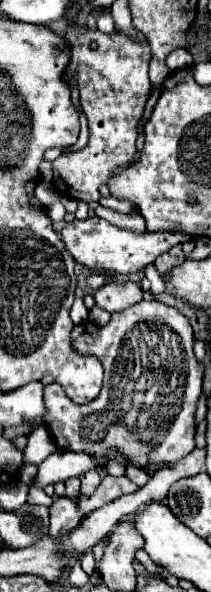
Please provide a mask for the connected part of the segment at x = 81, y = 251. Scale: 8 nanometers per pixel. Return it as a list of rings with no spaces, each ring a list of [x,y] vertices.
[[[97,216],[65,224],[65,228],[61,230],[61,236],[63,236],[63,242],[67,246],[67,252],[79,264],[83,264],[91,270],[101,270],[101,272],[109,272],[109,274],[139,272],[147,264],[155,262],[155,258],[161,256],[163,252],[171,250],[177,244],[183,244],[183,242],[189,242],[189,240],[195,238],[193,234],[185,234],[183,230],[137,234],[137,232],[131,232],[131,230],[117,228],[117,226],[113,226],[107,220],[101,220]]]

